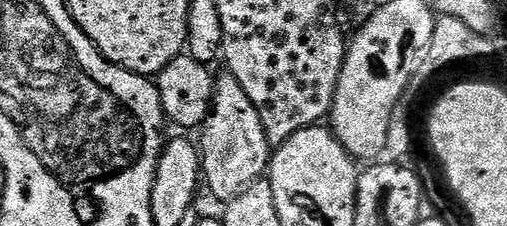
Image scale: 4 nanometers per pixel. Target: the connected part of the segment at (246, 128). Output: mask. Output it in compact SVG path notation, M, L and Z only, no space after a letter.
M220 72L214 75L214 80L211 111L201 127L201 174L212 196L226 204L268 173L273 148L263 131L259 109L245 96L245 88L237 84L237 76Z

